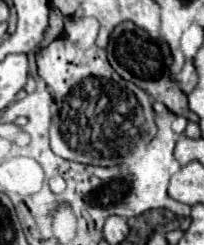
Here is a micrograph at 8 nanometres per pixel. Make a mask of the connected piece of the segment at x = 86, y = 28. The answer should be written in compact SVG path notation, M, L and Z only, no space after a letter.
M64 18L64 24L66 24L66 38L54 40L48 48L38 52L38 74L48 84L50 92L54 94L54 102L58 104L58 120L54 120L50 128L50 146L54 154L66 160L76 160L92 166L120 164L120 160L126 158L132 152L132 148L144 142L148 136L144 110L136 100L128 102L128 82L110 68L106 54L102 50L98 52L96 46L98 20L82 18L80 22L72 22L70 18Z

